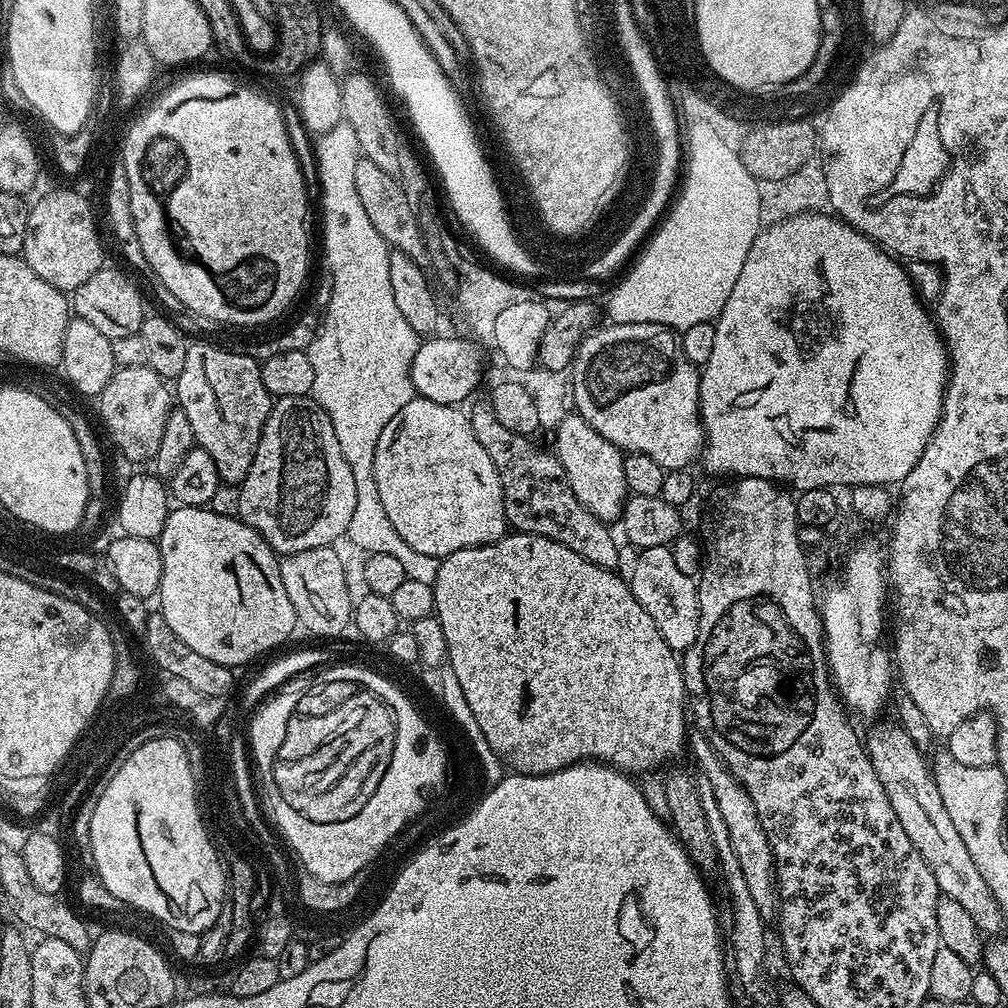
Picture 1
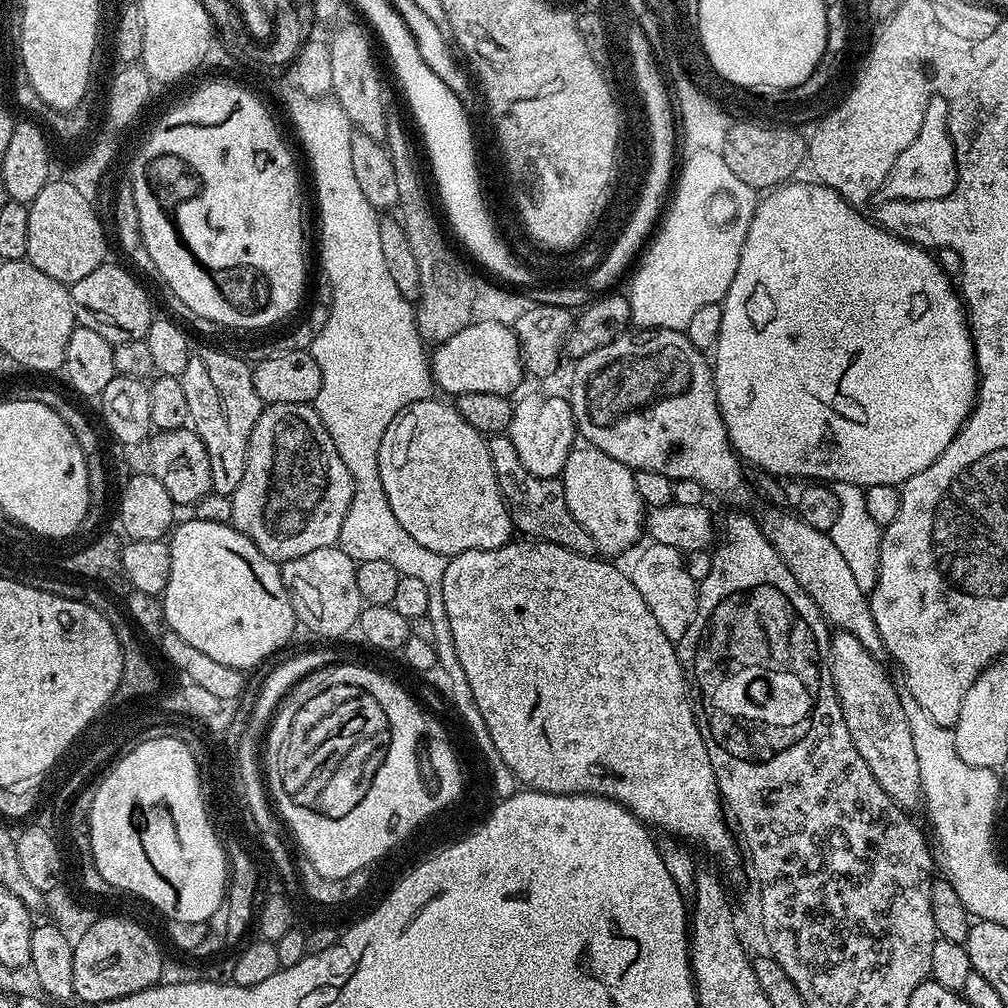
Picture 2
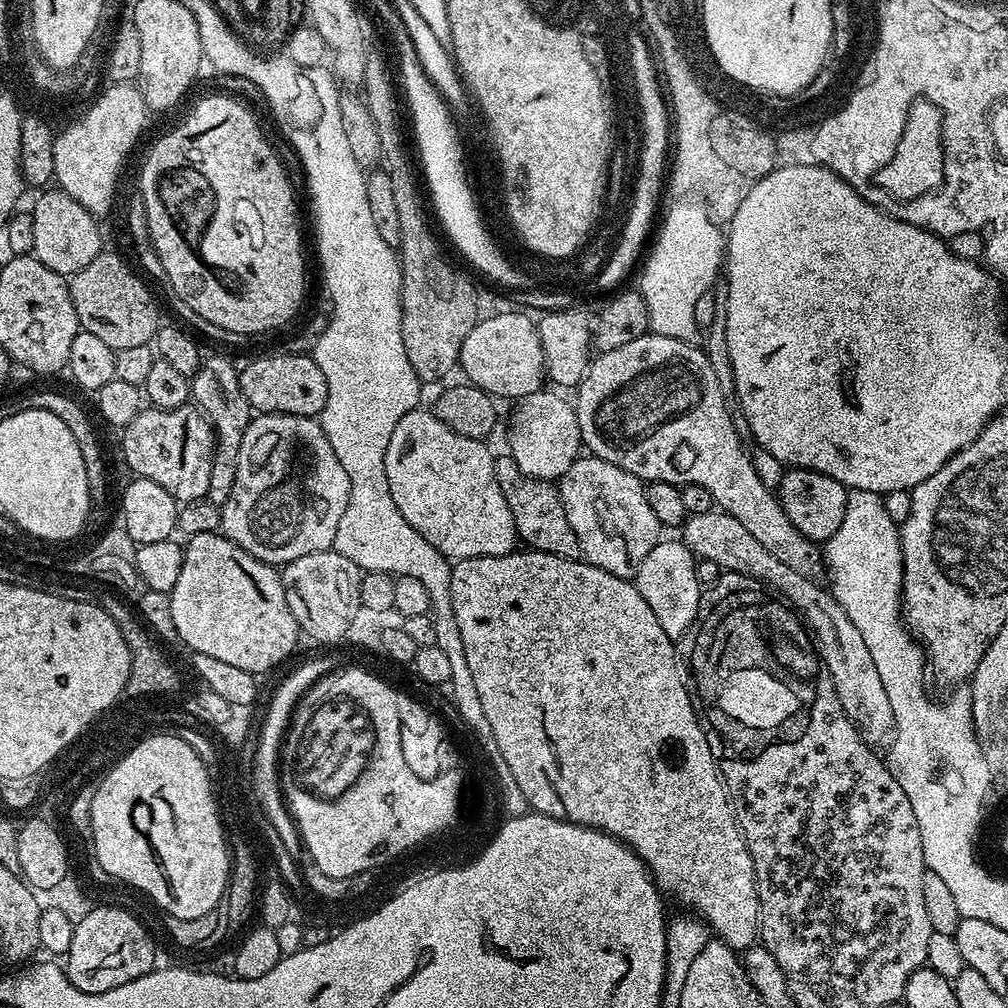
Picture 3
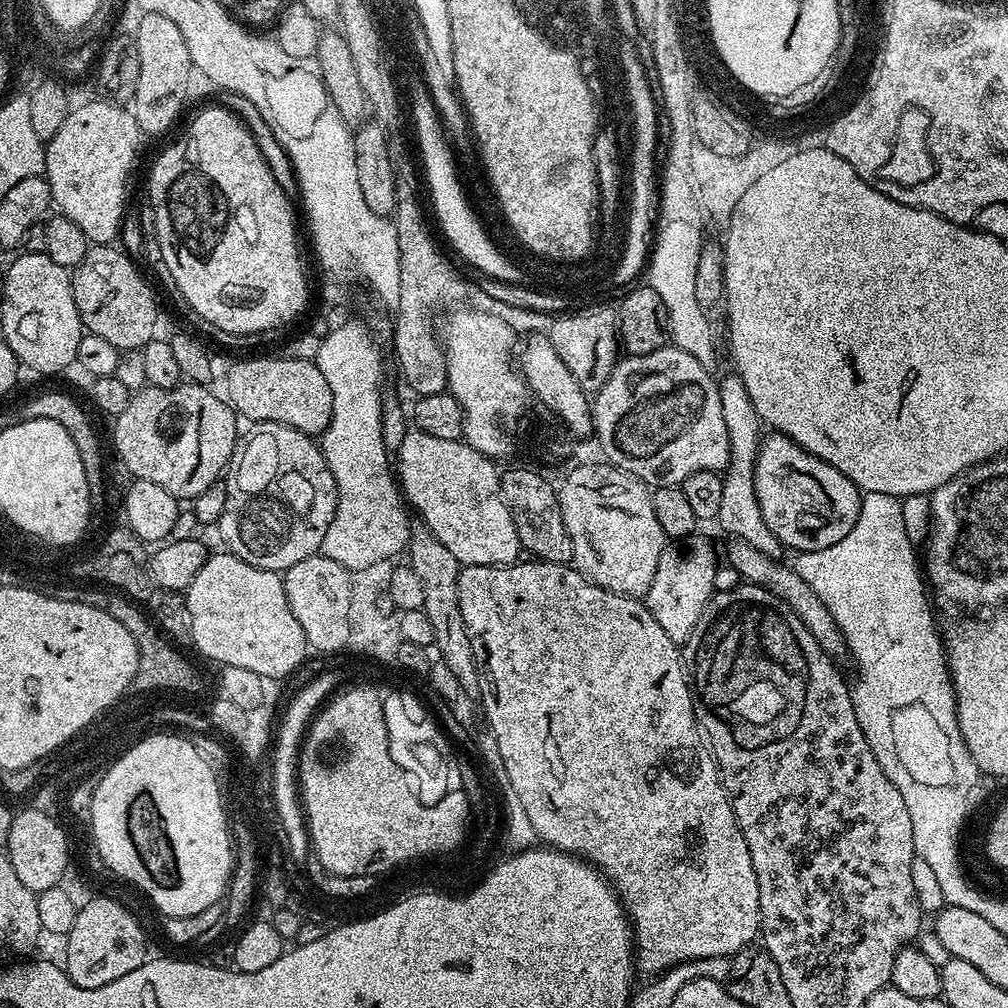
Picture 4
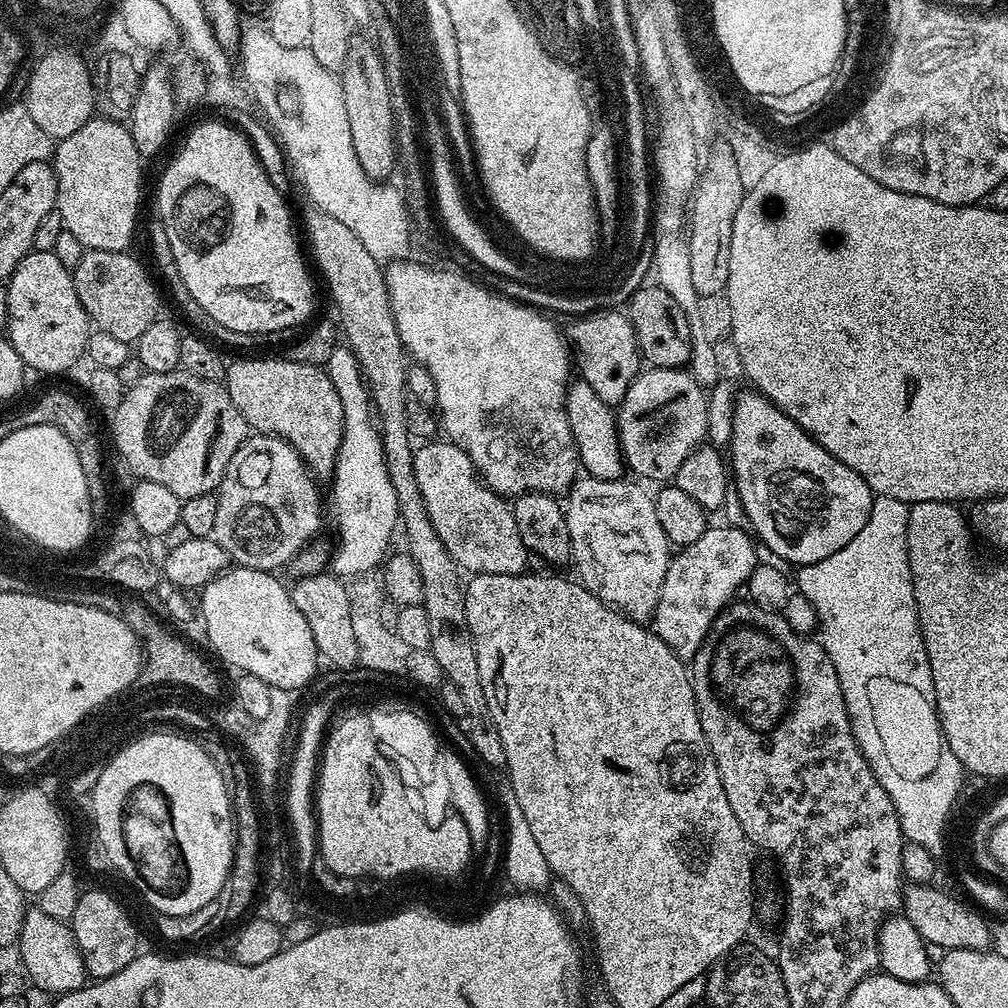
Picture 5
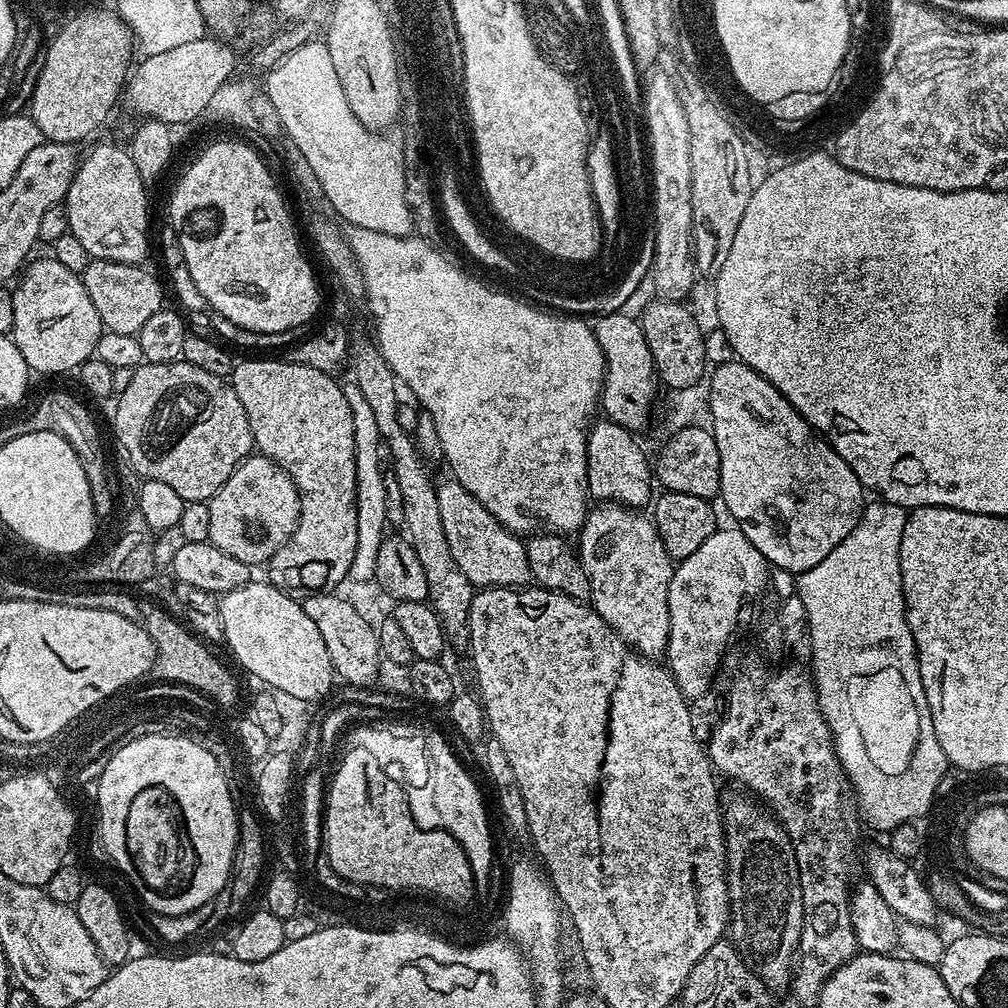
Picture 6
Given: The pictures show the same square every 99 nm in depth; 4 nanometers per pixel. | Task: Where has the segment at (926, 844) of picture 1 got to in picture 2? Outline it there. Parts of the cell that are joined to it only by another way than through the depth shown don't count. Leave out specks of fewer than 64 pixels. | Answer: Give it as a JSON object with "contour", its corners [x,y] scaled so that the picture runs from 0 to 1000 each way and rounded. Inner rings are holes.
{"contour":[[[834,625],[824,632],[821,657],[825,661],[825,676],[829,691],[835,700],[835,712],[839,716],[839,724],[843,724],[843,732],[851,748],[855,748],[855,756],[863,760],[863,768],[871,772],[871,780],[875,780],[875,784],[883,788],[883,792],[891,801],[898,804],[912,803],[917,789],[911,768],[911,752],[907,749],[907,732],[903,732],[903,716],[899,712],[899,704],[893,695],[894,688],[889,687],[884,673],[877,668],[878,660],[868,655],[863,645],[859,645],[859,641],[855,641],[855,637],[851,637],[847,629]]]}

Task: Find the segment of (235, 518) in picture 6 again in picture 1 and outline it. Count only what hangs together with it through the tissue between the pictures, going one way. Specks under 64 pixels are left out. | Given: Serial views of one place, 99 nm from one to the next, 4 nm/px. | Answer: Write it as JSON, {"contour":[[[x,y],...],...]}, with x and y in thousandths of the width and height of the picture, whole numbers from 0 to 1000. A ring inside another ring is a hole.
{"contour":[[[280,393],[270,402],[270,410],[264,415],[264,423],[260,427],[260,435],[256,438],[256,446],[252,450],[252,458],[248,462],[248,470],[236,481],[238,493],[236,494],[237,515],[247,520],[270,543],[271,548],[279,553],[287,552],[300,546],[324,544],[332,541],[336,532],[340,533],[347,522],[347,513],[351,511],[351,470],[347,470],[347,462],[343,454],[339,454],[339,442],[335,442],[335,435],[331,432],[331,423],[327,423],[327,415],[323,407],[314,403],[313,398],[306,393]]]}

